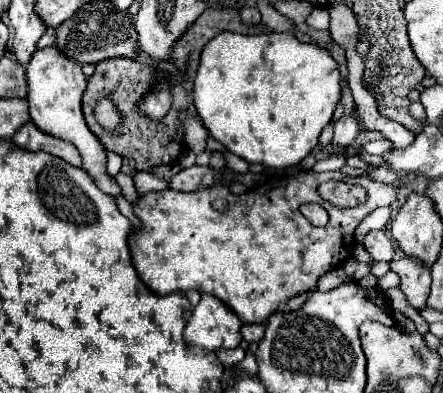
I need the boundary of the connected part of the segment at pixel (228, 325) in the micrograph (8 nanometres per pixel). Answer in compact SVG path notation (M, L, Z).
M202 294L186 324L184 340L194 348L206 348L210 352L218 348L236 348L242 340L240 326L240 318L222 300Z

